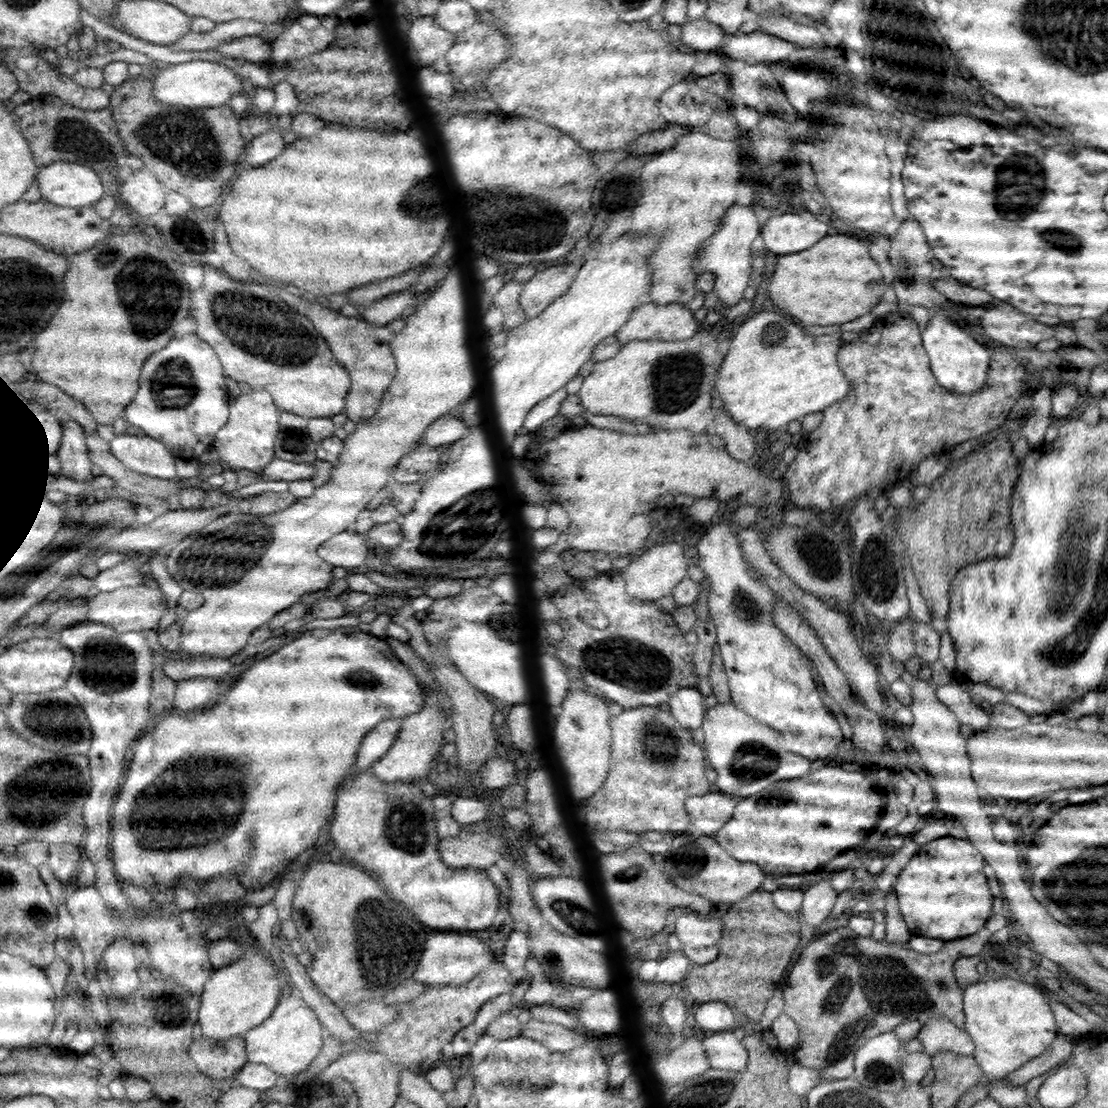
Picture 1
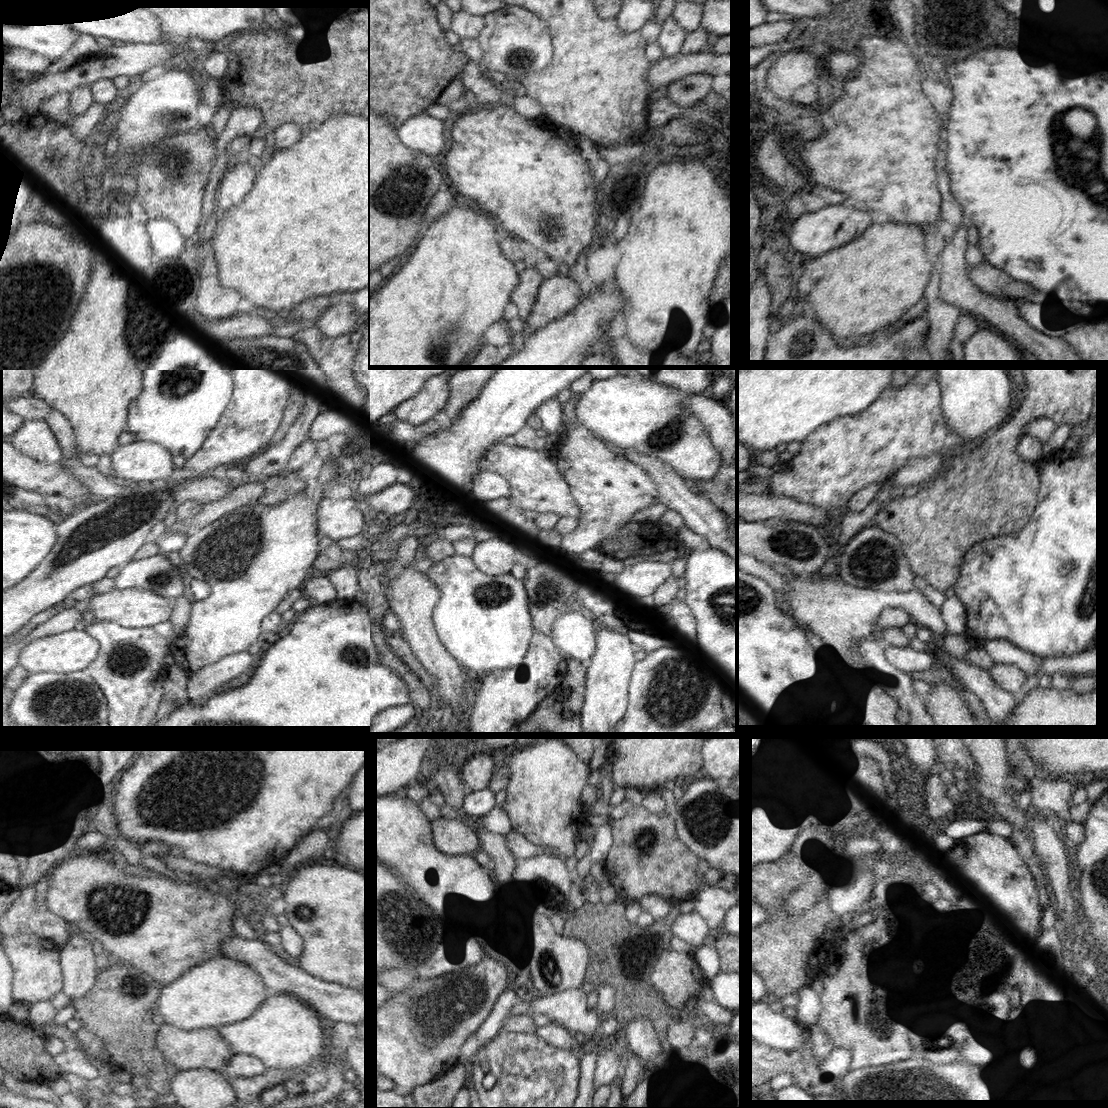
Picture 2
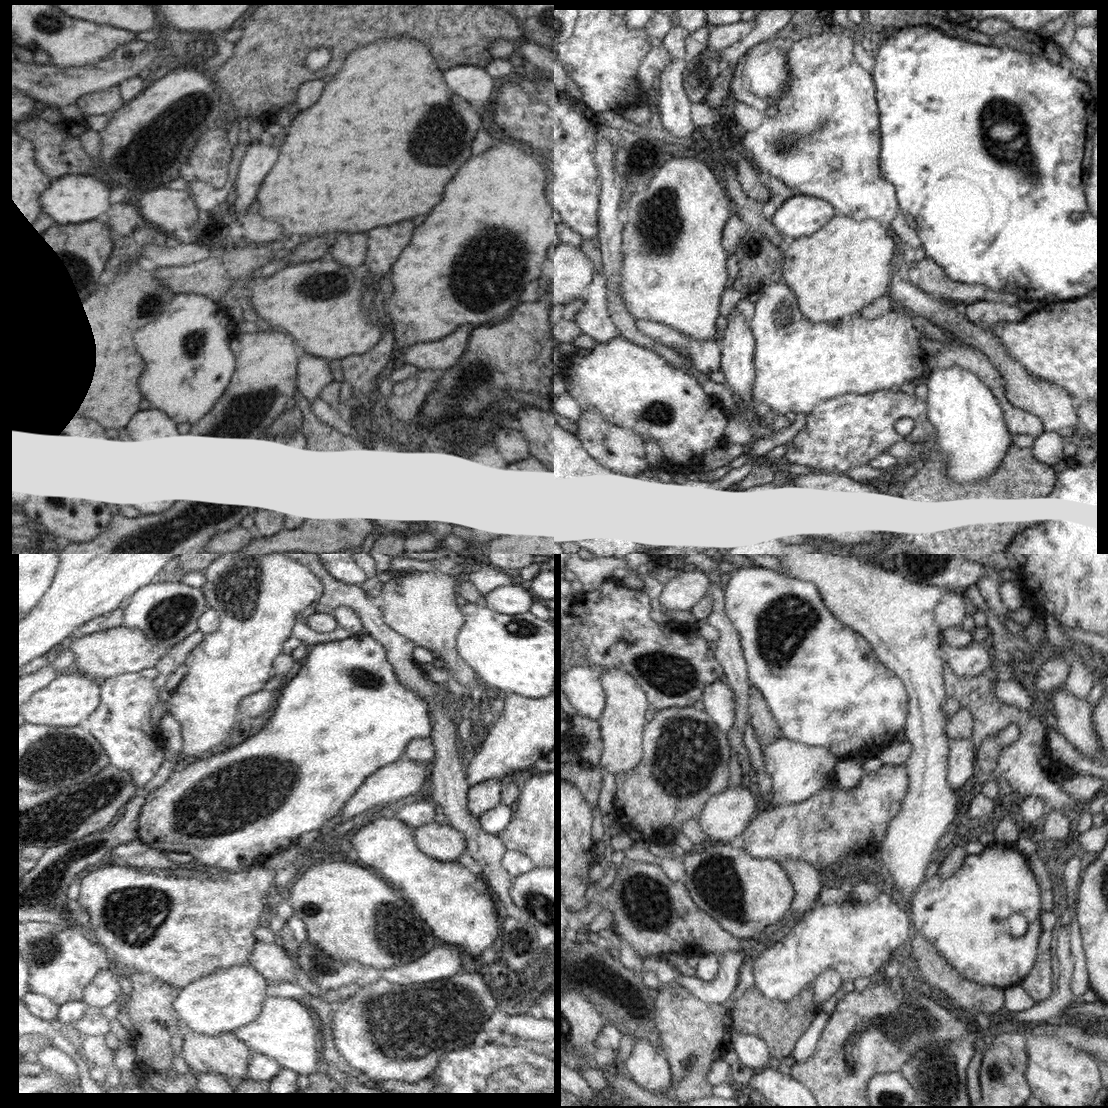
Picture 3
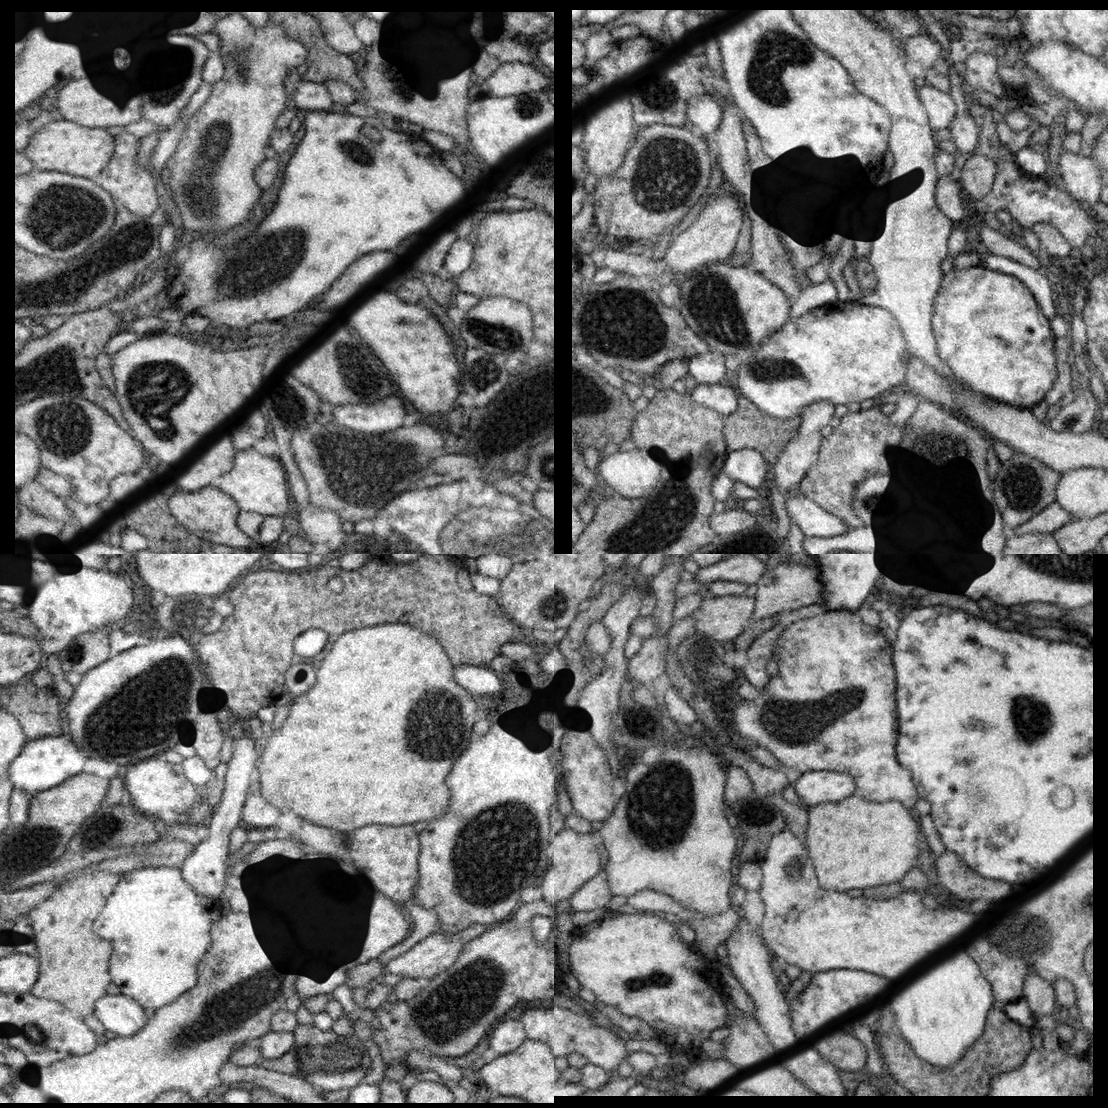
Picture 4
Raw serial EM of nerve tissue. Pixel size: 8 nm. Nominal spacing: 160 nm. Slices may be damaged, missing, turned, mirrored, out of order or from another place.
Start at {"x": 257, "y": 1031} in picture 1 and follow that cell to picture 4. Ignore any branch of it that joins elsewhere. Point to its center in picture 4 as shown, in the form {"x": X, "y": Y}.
{"x": 261, "y": 486}

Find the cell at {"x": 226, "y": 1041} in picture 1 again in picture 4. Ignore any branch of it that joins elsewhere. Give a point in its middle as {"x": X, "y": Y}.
{"x": 213, "y": 516}

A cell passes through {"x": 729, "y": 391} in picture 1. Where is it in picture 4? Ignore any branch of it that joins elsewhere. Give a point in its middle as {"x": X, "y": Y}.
{"x": 1036, "y": 911}

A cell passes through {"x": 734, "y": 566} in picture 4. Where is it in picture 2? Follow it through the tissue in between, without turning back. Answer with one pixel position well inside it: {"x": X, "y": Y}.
{"x": 799, "y": 4}

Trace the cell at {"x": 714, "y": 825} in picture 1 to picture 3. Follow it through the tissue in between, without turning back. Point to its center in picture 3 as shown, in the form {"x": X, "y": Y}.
{"x": 724, "y": 817}

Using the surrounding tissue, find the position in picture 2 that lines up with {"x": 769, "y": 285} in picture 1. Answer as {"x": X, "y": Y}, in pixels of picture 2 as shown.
{"x": 794, "y": 300}

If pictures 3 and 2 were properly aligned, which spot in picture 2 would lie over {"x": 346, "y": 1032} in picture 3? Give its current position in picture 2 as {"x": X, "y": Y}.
{"x": 350, "y": 1041}

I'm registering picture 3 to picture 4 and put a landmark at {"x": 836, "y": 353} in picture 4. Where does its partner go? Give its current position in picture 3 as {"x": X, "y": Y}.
{"x": 835, "y": 943}

